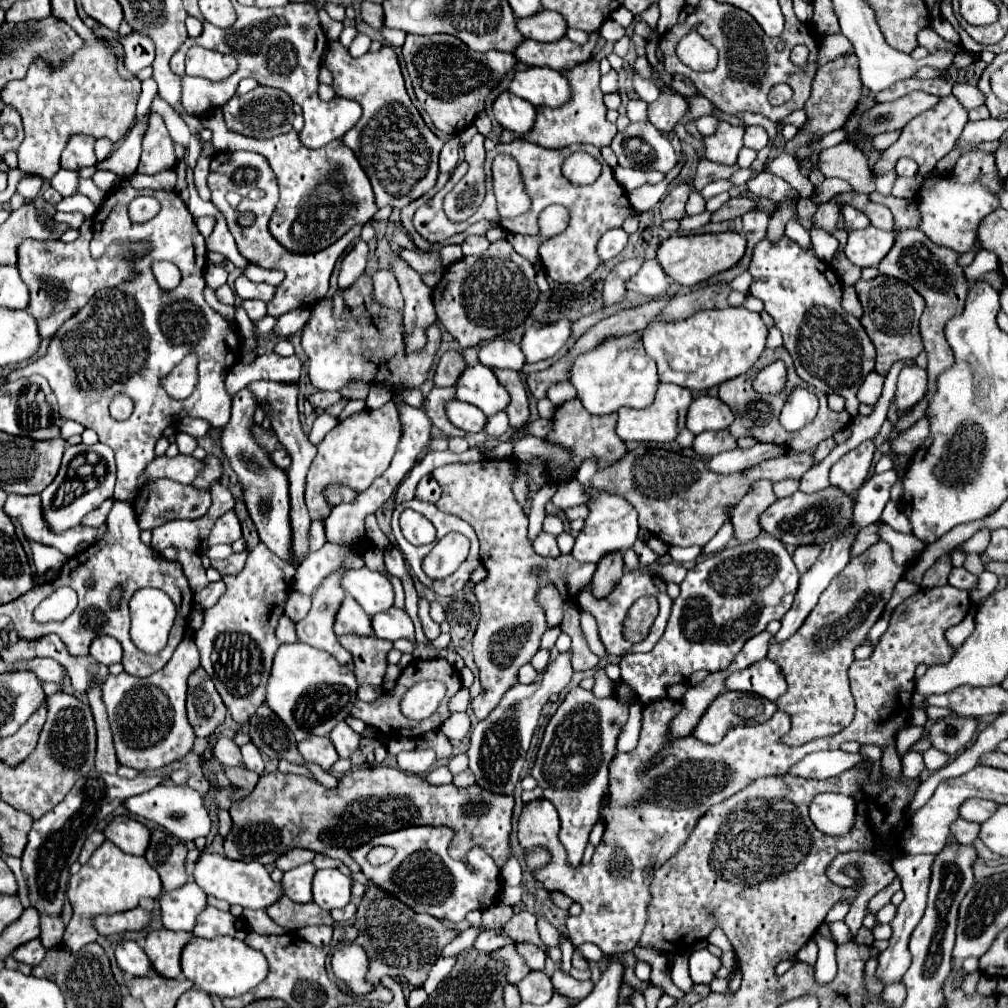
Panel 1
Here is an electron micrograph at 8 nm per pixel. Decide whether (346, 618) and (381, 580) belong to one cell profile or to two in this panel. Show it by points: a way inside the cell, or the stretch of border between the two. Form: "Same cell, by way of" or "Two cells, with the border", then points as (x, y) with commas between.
Two cells, with the border (346, 594), (349, 594), (351, 597), (353, 597), (353, 599), (355, 599), (355, 601), (365, 610), (365, 613), (367, 613), (368, 616), (371, 616)

